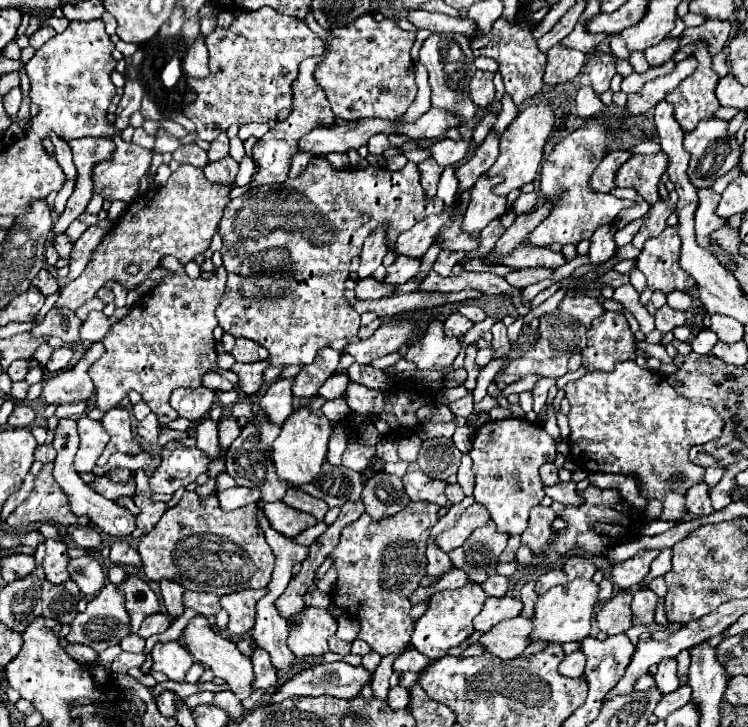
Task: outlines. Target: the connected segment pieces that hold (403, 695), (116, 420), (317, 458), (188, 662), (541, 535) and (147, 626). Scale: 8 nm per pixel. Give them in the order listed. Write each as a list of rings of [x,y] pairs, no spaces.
[[[402,686],[390,688],[390,692],[388,692],[388,706],[390,706],[392,710],[404,708],[404,706],[408,706],[408,702],[410,702],[410,698],[408,698],[408,688],[402,688]]]
[[[114,408],[108,410],[102,424],[106,426],[106,430],[112,434],[104,456],[112,456],[114,452],[122,452],[122,454],[140,454],[144,448],[134,440],[132,436],[132,424],[130,424],[130,414],[122,408]]]
[[[308,408],[294,410],[290,418],[282,424],[282,432],[272,448],[272,462],[276,466],[278,478],[286,480],[290,486],[308,484],[322,470],[330,434],[332,434],[330,420],[322,414],[322,410],[308,410]]]
[[[158,642],[152,648],[152,670],[164,672],[170,680],[182,682],[186,670],[194,664],[192,654],[180,642]]]
[[[536,506],[530,510],[530,520],[528,520],[528,528],[522,532],[522,544],[530,546],[534,554],[540,554],[544,546],[548,546],[552,542],[552,522],[554,522],[556,514],[550,506]]]
[[[158,612],[158,614],[150,614],[150,616],[144,618],[138,636],[142,636],[142,638],[150,638],[150,636],[154,636],[154,634],[166,632],[168,628],[170,628],[170,618],[168,618],[166,614],[162,614],[162,612]]]

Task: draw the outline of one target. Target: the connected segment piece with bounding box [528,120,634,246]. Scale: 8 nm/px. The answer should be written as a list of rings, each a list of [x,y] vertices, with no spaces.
[[[588,120],[588,124],[572,134],[568,134],[542,166],[542,180],[540,180],[540,194],[554,200],[552,214],[536,226],[536,230],[528,236],[528,244],[532,246],[550,246],[554,242],[558,244],[578,244],[586,238],[590,238],[596,228],[602,224],[612,224],[616,214],[622,208],[634,206],[632,200],[620,200],[612,194],[600,194],[592,192],[588,186],[588,180],[594,172],[594,168],[600,164],[600,160],[612,150],[616,142],[614,132],[606,130],[606,126],[598,124],[596,120]]]

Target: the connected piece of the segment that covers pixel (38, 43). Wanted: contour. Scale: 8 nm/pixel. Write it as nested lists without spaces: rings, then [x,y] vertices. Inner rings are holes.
[[[50,26],[40,28],[38,32],[34,32],[34,34],[30,36],[30,46],[32,46],[32,48],[36,48],[36,50],[38,50],[38,48],[42,48],[42,46],[44,46],[44,44],[54,36],[54,34],[56,34],[56,30],[54,30],[54,28],[50,28]]]

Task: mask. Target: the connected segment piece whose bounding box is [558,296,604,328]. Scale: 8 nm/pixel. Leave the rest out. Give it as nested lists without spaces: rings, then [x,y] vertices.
[[[574,296],[574,298],[564,298],[558,308],[566,314],[570,314],[572,318],[584,322],[586,328],[590,328],[592,320],[596,316],[600,316],[604,312],[604,308],[600,306],[600,302],[596,298],[588,298],[588,296]]]

